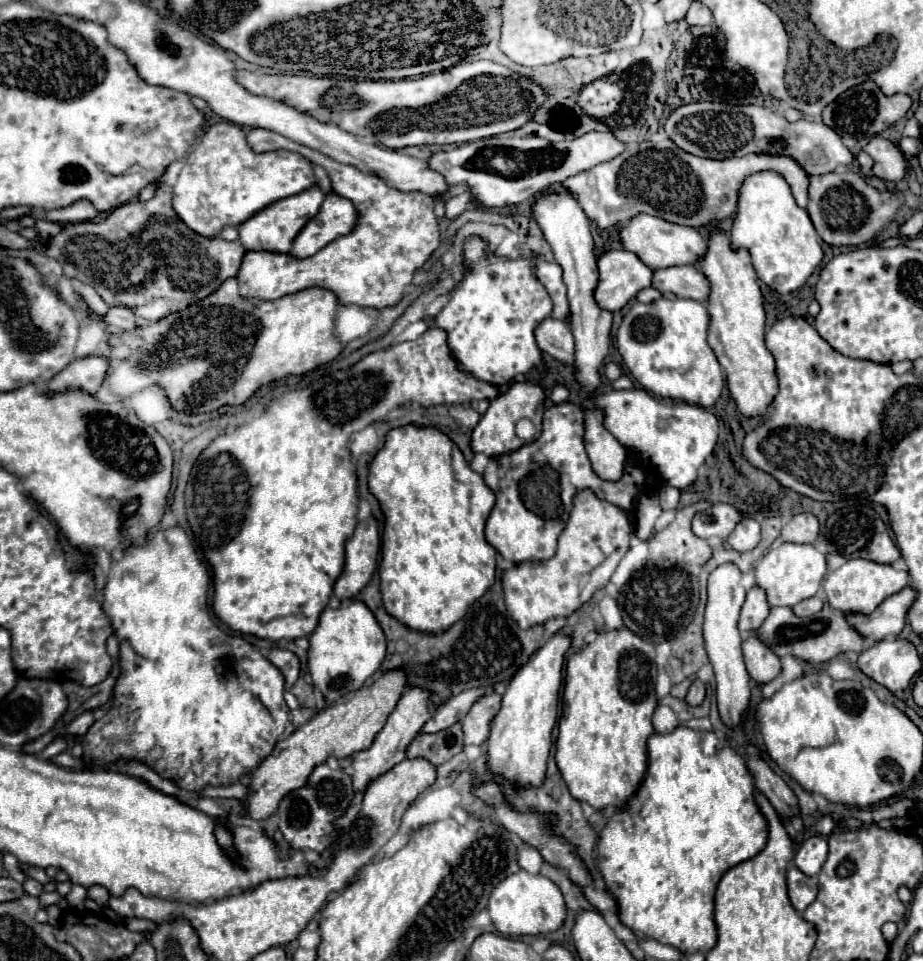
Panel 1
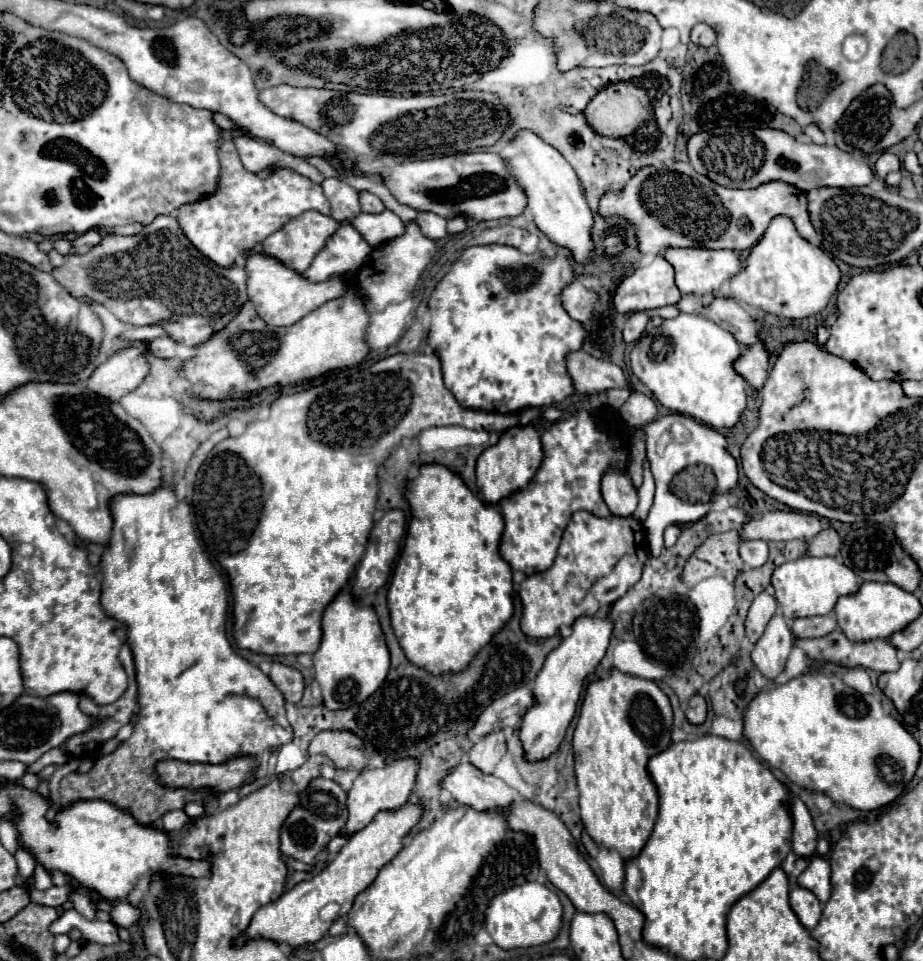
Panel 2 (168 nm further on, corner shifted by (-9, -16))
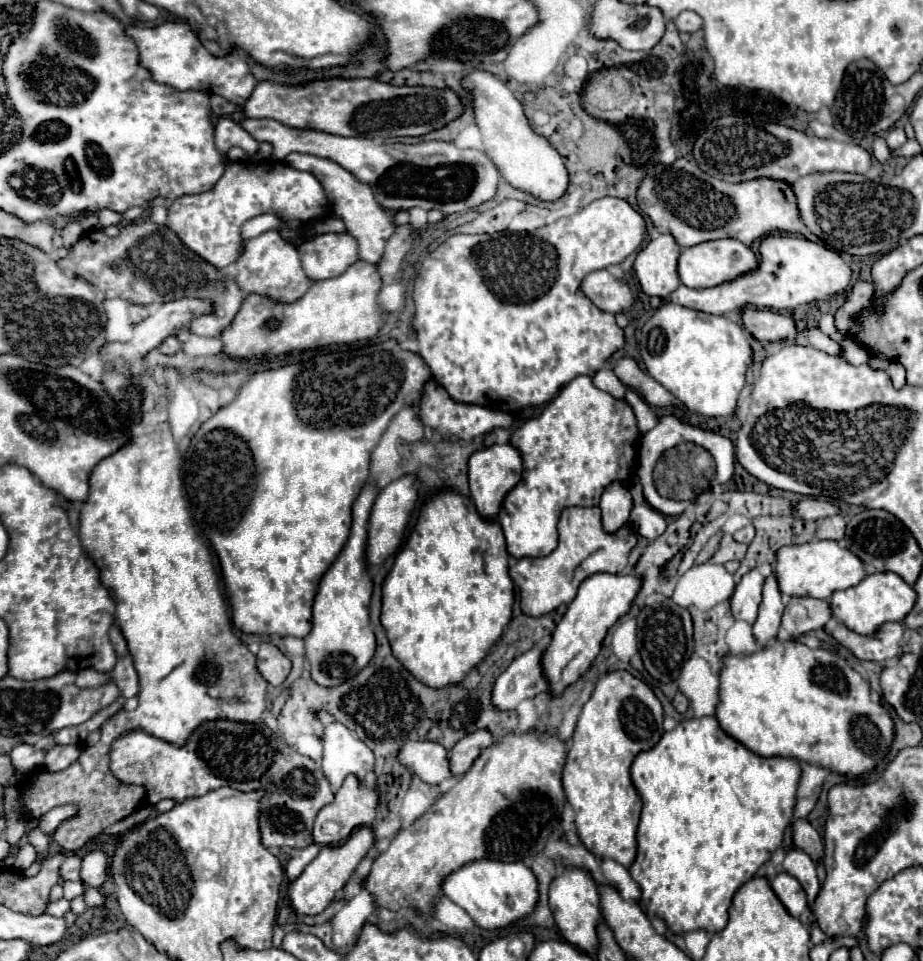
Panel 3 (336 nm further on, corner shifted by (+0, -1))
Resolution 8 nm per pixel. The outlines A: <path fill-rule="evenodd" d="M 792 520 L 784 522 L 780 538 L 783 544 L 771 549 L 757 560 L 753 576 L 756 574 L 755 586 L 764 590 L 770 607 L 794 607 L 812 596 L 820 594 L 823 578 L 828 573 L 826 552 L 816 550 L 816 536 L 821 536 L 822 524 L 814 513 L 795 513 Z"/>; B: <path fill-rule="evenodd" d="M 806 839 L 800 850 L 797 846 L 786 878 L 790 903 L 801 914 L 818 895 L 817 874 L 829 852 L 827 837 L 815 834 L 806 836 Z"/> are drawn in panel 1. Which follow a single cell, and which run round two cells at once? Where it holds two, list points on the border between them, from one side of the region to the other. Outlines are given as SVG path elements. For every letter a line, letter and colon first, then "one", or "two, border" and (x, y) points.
A: two, border (783, 542), (799, 543), (815, 544)
B: two, border (793, 865), (808, 875), (816, 877)

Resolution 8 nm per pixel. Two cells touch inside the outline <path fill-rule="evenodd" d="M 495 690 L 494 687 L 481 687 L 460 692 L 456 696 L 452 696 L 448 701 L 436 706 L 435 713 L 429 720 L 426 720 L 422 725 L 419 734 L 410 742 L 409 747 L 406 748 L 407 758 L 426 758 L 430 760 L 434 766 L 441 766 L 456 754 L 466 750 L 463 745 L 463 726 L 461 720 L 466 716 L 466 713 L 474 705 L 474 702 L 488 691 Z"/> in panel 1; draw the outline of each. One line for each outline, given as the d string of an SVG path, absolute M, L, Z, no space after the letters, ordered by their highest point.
M494 687L474 688L452 696L448 701L436 706L435 713L429 720L426 720L419 733L436 733L453 726L456 722L461 722L474 702L480 696L493 690L495 690Z
M456 722L453 726L436 733L419 733L406 748L406 757L426 758L438 767L466 748L463 745L462 723Z

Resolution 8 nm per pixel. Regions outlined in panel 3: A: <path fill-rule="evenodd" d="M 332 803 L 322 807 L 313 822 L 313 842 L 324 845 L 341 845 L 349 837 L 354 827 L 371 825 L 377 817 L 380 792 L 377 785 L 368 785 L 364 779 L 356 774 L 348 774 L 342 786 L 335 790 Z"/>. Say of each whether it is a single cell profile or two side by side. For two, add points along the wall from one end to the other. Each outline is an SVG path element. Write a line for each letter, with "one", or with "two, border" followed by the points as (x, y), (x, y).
A: one

